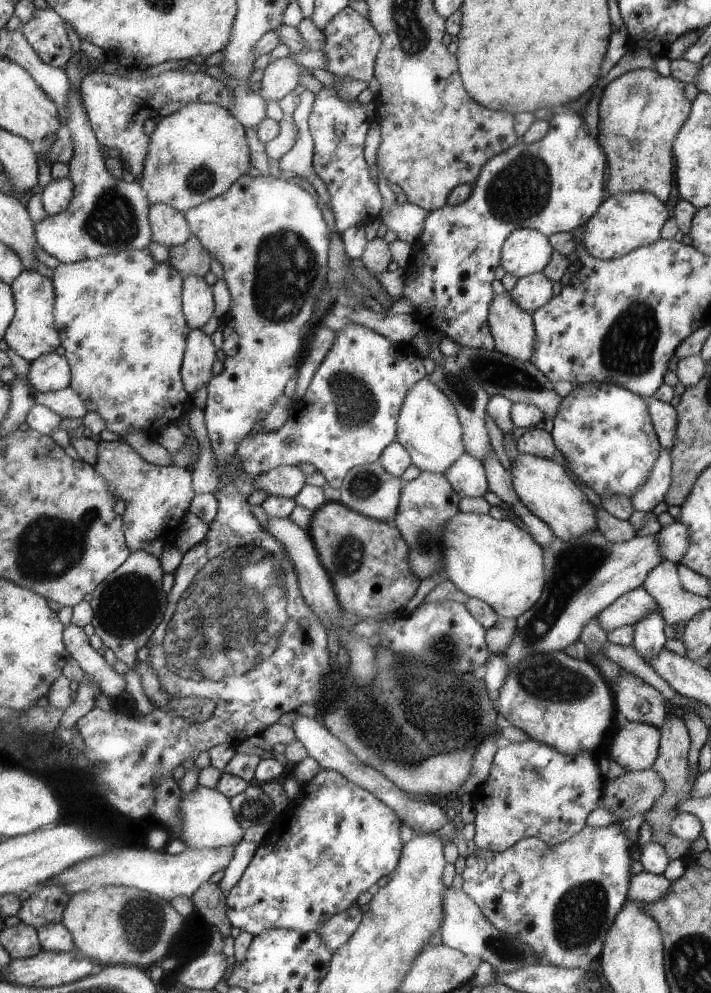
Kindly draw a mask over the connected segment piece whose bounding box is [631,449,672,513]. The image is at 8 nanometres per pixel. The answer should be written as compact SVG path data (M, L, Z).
M664 449L659 453L659 458L656 460L647 482L631 496L634 511L652 512L660 502L664 501L671 484L671 473L672 458Z

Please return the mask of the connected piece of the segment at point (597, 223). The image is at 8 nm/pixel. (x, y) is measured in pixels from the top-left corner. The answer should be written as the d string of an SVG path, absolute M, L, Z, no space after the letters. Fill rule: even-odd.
M633 191L611 195L604 200L602 207L584 224L580 243L596 259L604 261L628 255L639 247L655 243L660 238L660 228L670 218L666 206L654 193Z

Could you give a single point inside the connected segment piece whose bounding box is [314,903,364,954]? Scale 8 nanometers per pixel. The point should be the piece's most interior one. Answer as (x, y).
(338, 930)

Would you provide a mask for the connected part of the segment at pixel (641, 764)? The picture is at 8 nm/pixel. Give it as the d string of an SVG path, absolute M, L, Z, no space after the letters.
M637 721L617 725L610 738L608 755L624 770L651 769L659 756L661 730Z

